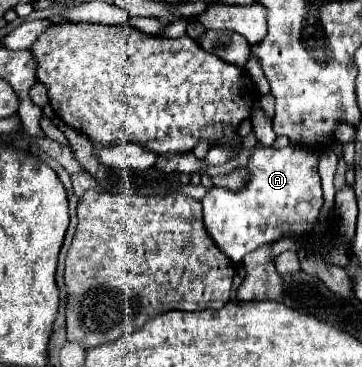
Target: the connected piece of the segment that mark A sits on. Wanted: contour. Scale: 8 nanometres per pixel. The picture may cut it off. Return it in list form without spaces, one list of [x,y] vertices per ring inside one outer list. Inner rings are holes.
[[[295,143],[287,145],[285,149],[273,149],[273,147],[261,147],[257,145],[253,149],[253,155],[249,159],[249,175],[251,181],[247,187],[243,187],[241,191],[227,191],[221,187],[213,187],[211,191],[207,191],[207,195],[203,197],[203,217],[205,217],[205,227],[209,231],[209,235],[213,237],[213,241],[217,243],[217,247],[221,247],[221,251],[235,263],[241,265],[243,257],[251,251],[255,251],[261,245],[271,245],[279,239],[283,239],[287,233],[295,233],[299,237],[303,237],[307,243],[313,241],[313,235],[317,231],[317,219],[323,207],[323,191],[321,191],[321,179],[317,173],[317,161],[319,161],[319,153],[307,147],[297,147]]]

